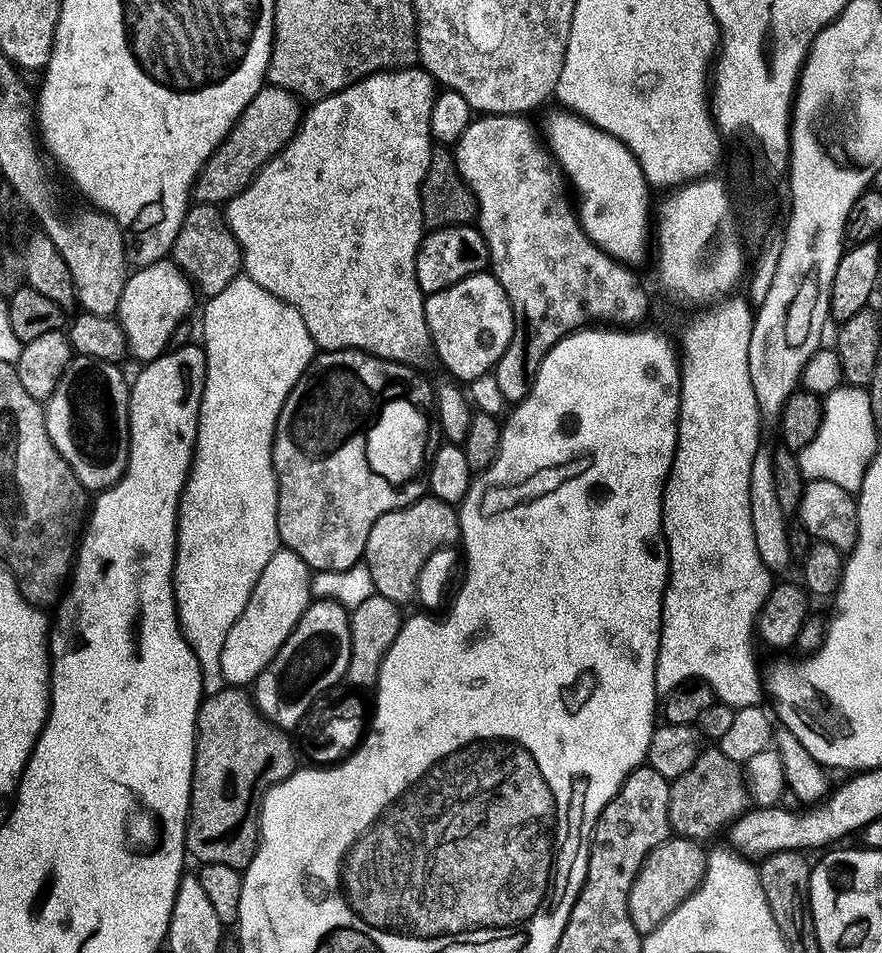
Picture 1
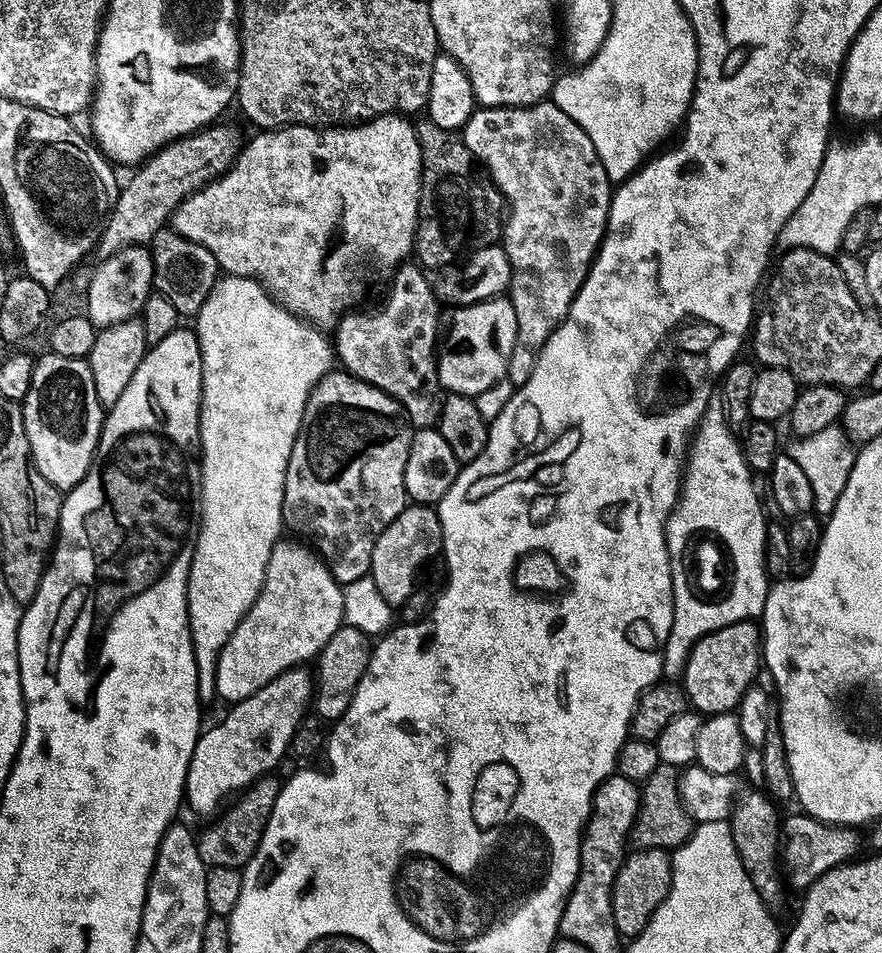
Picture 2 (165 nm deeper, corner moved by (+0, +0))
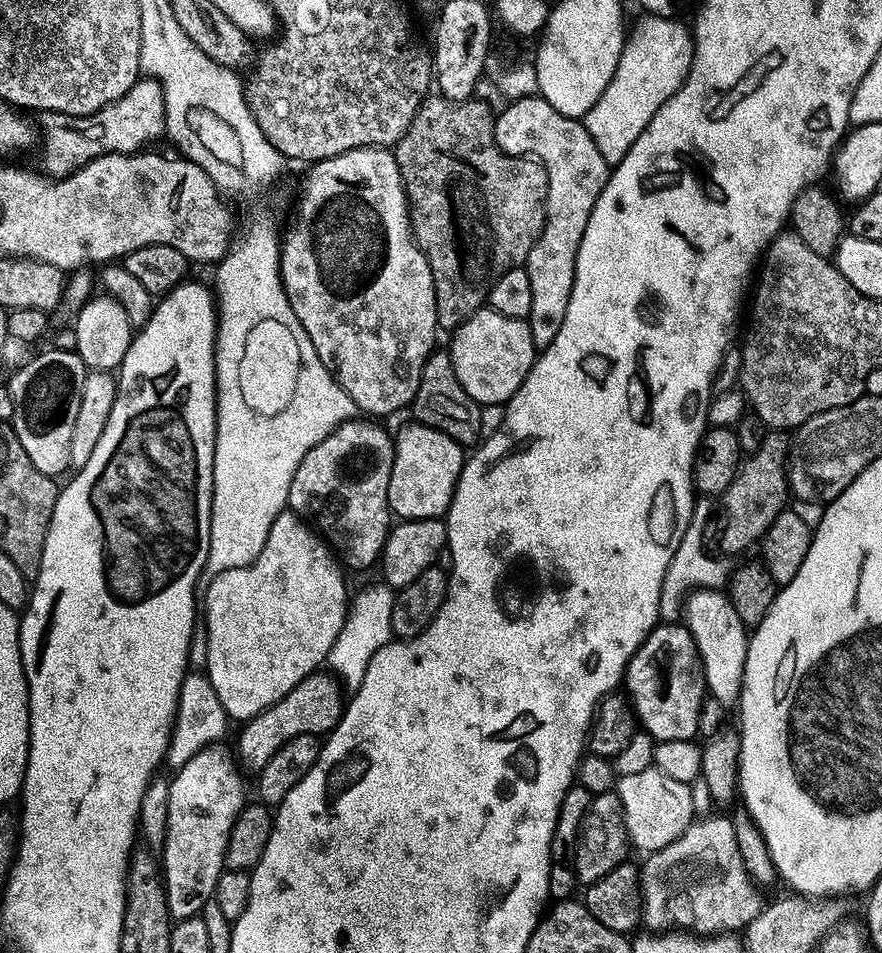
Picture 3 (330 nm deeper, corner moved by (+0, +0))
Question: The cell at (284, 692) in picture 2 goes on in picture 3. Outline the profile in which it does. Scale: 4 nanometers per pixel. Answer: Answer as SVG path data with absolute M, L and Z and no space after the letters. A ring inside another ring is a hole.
M224 746L203 748L194 758L190 758L190 762L175 769L176 777L171 777L169 783L169 814L166 815L166 834L162 849L162 879L168 915L173 921L203 913L208 901L215 897L218 878L225 871L224 855L228 849L230 830L246 803L245 777L238 767L237 757L229 749L228 752Z

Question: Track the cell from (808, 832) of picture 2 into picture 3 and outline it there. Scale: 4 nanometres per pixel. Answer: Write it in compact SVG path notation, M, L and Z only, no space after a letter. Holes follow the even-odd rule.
M713 814L705 820L697 819L676 840L664 849L651 853L645 864L639 865L640 894L642 897L642 924L645 929L660 934L665 930L687 930L703 937L717 934L736 934L748 927L762 907L761 889L756 887L743 866L738 842L727 815Z

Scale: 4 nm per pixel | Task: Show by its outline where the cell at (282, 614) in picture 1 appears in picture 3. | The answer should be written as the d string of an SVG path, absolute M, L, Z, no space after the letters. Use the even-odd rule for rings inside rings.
M285 510L273 522L270 534L266 538L266 546L262 546L262 554L258 554L258 558L254 558L254 562L250 562L241 568L226 570L207 581L209 583L208 593L205 596L203 593L202 596L202 628L208 634L206 675L214 686L214 694L218 694L218 702L222 702L222 706L228 711L229 717L233 721L247 722L252 717L257 716L259 712L266 711L274 702L278 702L286 694L290 694L290 690L294 690L294 686L298 686L298 682L302 682L302 678L306 678L311 672L317 671L327 661L328 651L332 649L334 638L338 638L338 634L342 630L350 603L350 591L348 592L347 586L344 585L343 574L345 575L331 547L295 512Z

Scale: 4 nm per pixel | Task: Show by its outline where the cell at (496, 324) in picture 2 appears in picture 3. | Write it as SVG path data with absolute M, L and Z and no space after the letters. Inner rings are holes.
M488 306L481 307L465 318L454 329L451 336L450 355L454 374L458 374L458 382L462 382L462 390L466 390L466 394L470 394L470 398L474 398L476 403L481 406L486 404L507 405L508 401L512 399L512 395L520 389L522 382L530 374L538 355L527 320L515 320L501 312L493 312Z

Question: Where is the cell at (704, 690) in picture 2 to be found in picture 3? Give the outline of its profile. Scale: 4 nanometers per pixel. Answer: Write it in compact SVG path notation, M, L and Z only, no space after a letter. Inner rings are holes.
M662 622L654 627L634 654L634 658L630 658L622 684L625 689L628 687L627 699L630 701L632 711L636 713L639 725L655 741L693 741L699 735L699 715L706 697L706 685L696 643L683 624Z

